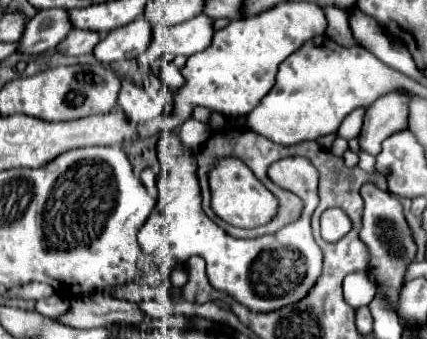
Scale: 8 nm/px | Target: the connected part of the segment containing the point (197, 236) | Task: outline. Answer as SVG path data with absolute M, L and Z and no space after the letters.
M178 131L174 133L164 133L158 141L158 159L162 165L162 173L156 176L156 186L158 177L158 209L162 211L162 215L166 215L166 239L160 241L158 247L152 249L152 253L144 253L147 256L155 257L155 269L161 270L163 263L168 261L169 256L174 253L174 257L180 261L180 255L200 255L206 259L206 271L208 271L208 281L212 287L226 291L228 295L232 295L238 303L246 305L252 311L274 311L280 309L288 303L300 301L310 287L316 283L320 269L322 269L322 251L316 245L314 237L312 237L312 227L310 227L310 219L312 213L318 205L318 169L306 161L306 157L288 157L288 159L280 159L278 163L270 165L268 169L268 177L272 181L278 181L278 187L292 191L294 195L298 195L304 201L304 213L296 223L286 225L284 229L280 229L276 235L264 235L258 239L234 239L228 233L224 233L212 219L208 219L202 211L202 195L200 195L200 185L198 185L198 163L194 159L196 149L188 149L182 145Z

